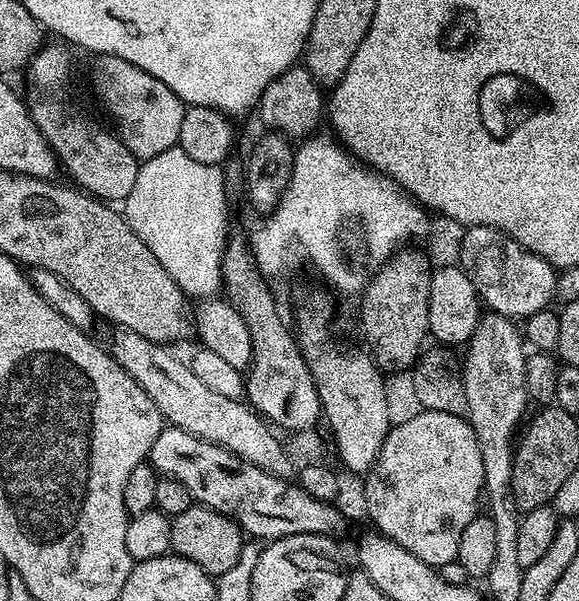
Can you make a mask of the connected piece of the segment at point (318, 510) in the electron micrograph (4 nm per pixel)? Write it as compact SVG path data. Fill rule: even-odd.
M176 425L160 430L147 460L160 477L178 479L178 483L190 491L195 504L226 515L249 538L264 537L263 540L269 542L303 533L332 537L344 529L344 517L335 509L337 506L333 502L314 499L306 495L299 484L276 477L262 467L242 460L229 449L210 443L190 431L182 431Z

